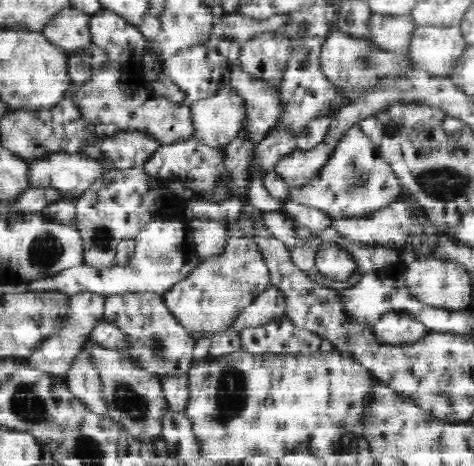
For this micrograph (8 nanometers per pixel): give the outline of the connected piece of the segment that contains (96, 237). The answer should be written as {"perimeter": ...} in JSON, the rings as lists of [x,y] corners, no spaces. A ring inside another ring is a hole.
{"perimeter":[[[142,166],[126,170],[104,171],[88,190],[84,191],[75,203],[75,226],[79,229],[83,241],[83,263],[94,267],[110,267],[115,264],[117,248],[126,238],[135,240],[140,228],[152,222],[152,218],[173,218],[178,215],[176,208],[177,195],[174,191],[166,189],[158,179],[153,179]]]}

